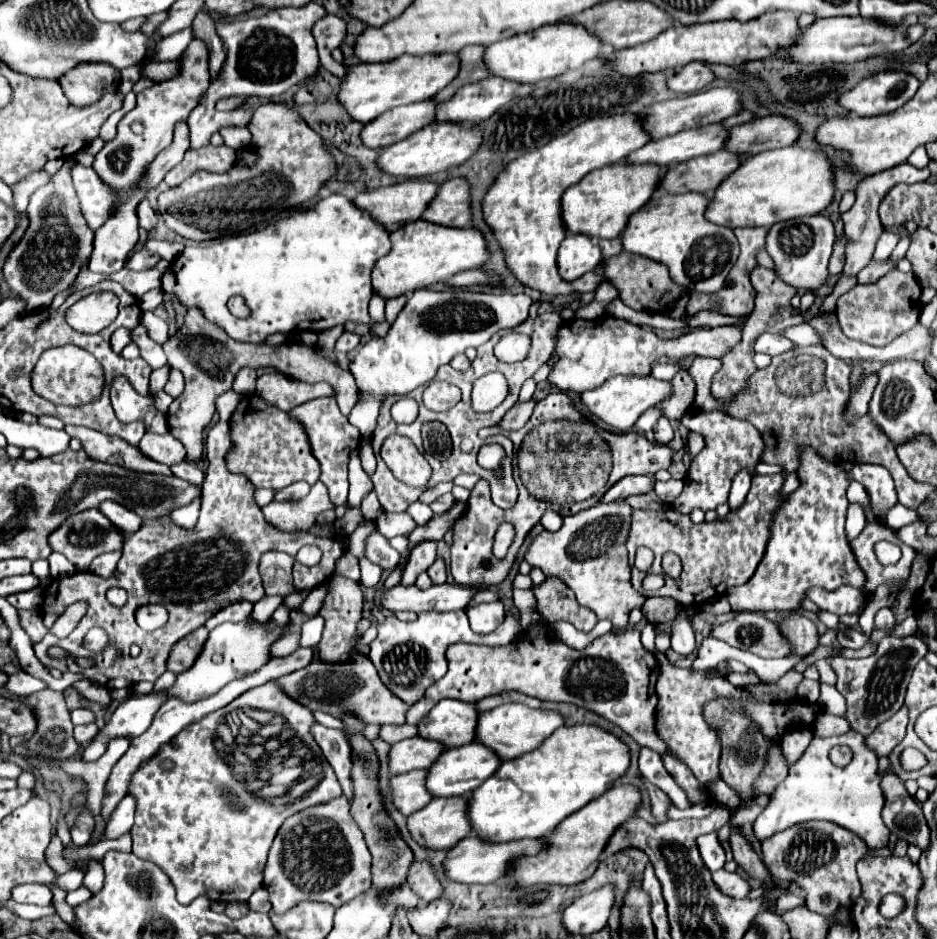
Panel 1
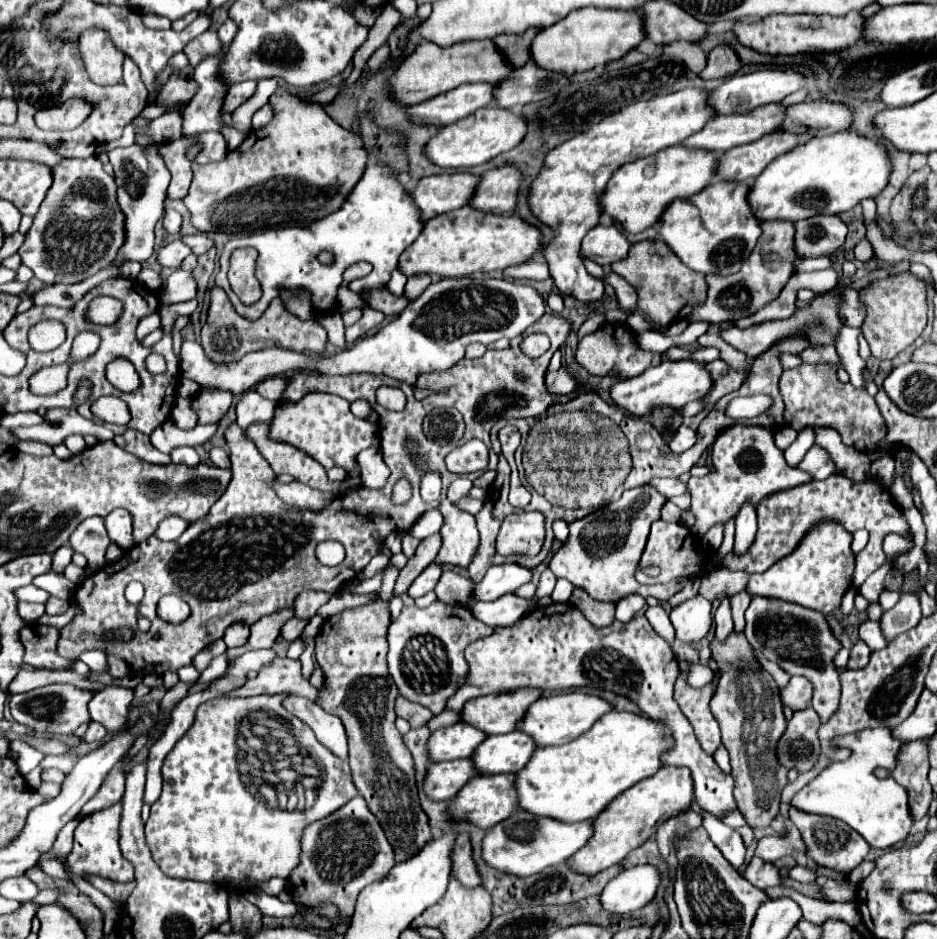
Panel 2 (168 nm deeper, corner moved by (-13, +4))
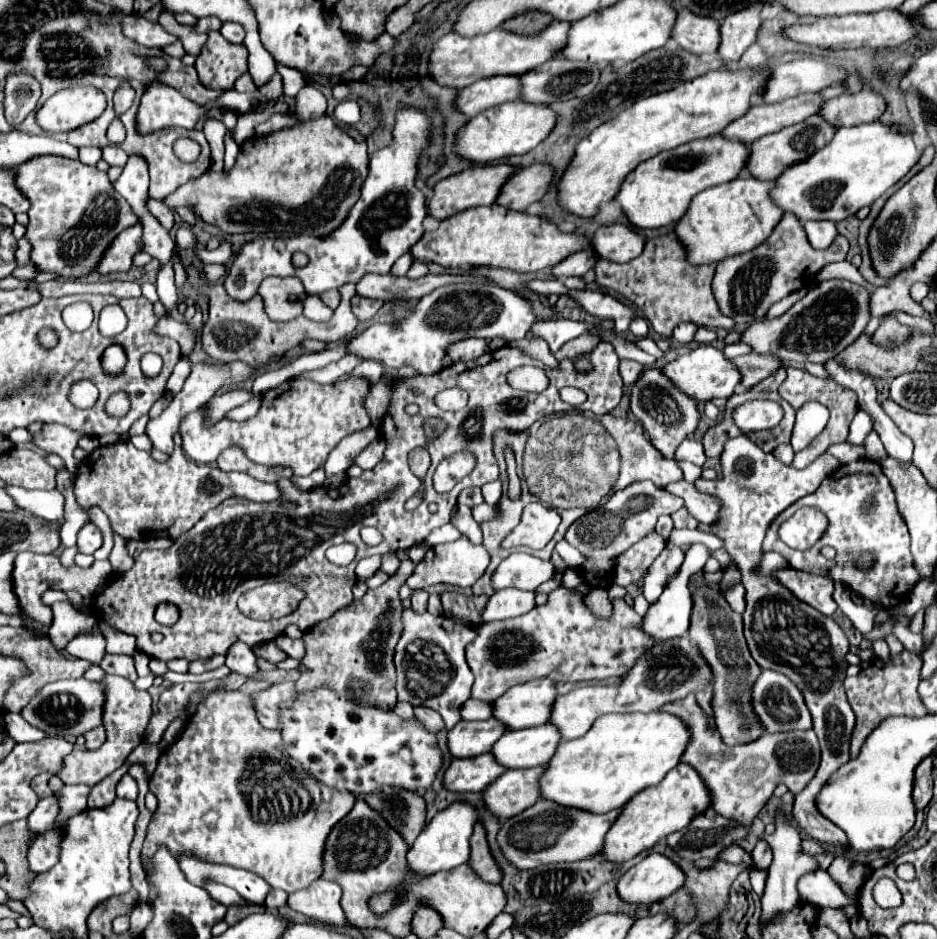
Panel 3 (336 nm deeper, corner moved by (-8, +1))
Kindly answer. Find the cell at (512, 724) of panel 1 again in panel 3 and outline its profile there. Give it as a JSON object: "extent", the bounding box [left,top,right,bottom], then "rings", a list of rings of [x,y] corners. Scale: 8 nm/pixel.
{"extent":[548,635,712,739],"rings":[[[688,635],[678,639],[668,639],[664,643],[656,643],[646,655],[642,655],[630,675],[616,687],[592,685],[592,687],[578,687],[566,695],[560,695],[552,705],[552,715],[548,723],[558,727],[562,739],[576,739],[582,737],[592,723],[606,713],[650,713],[658,711],[664,703],[676,701],[686,697],[688,693],[696,693],[704,689],[704,685],[712,681],[712,671],[708,663],[698,653],[696,645],[688,639]]]}

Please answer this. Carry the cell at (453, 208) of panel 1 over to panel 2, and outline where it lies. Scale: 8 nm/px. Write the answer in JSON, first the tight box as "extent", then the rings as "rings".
{"extent":[469,166,523,214],"rings":[[[501,166],[489,170],[481,174],[479,188],[471,198],[469,206],[495,214],[511,214],[517,204],[521,182],[523,182],[523,174],[515,166]]]}

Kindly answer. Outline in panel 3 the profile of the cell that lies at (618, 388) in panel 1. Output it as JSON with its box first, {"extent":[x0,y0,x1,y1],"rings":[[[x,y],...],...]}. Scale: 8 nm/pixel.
{"extent":[662,345,740,403],"rings":[[[700,345],[680,357],[676,357],[674,361],[666,363],[662,369],[662,375],[666,375],[678,389],[682,389],[684,395],[690,395],[690,399],[694,399],[696,403],[702,401],[712,401],[712,399],[728,399],[736,385],[740,383],[740,373],[738,369],[728,363],[728,359],[722,355],[722,351],[714,349],[712,345]]]}

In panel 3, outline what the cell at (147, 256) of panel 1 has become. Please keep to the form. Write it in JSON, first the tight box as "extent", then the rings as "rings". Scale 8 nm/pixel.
{"extent":[156,255,178,315],"rings":[[[176,255],[170,259],[170,263],[166,267],[160,269],[157,274],[156,289],[160,302],[166,309],[166,315],[178,301],[178,293],[174,280],[174,263],[176,263]]]}

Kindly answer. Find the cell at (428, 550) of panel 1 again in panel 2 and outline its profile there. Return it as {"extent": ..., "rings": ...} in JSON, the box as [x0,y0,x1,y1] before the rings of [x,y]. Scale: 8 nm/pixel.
{"extent":[407,564,443,598],"rings":[[[431,564],[427,570],[423,570],[423,572],[421,572],[421,576],[417,576],[417,578],[415,578],[415,582],[411,584],[411,588],[409,588],[409,592],[407,592],[407,594],[409,594],[411,598],[425,596],[427,592],[431,592],[431,590],[437,586],[441,572],[443,572],[443,570],[435,568],[435,564]]]}

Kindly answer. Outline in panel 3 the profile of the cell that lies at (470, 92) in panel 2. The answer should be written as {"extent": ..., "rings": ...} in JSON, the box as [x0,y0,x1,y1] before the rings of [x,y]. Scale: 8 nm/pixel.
{"extent":[454,75,520,117],"rings":[[[498,75],[482,79],[456,93],[454,109],[462,111],[466,117],[474,117],[490,107],[502,105],[506,101],[516,101],[518,89],[520,81],[516,75]]]}

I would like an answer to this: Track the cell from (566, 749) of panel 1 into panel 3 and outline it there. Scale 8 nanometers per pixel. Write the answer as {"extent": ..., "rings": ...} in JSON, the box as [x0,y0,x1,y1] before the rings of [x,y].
{"extent":[538,713,688,813],"rings":[[[670,713],[602,715],[582,739],[558,743],[556,755],[552,755],[538,781],[540,797],[554,799],[562,807],[578,807],[580,811],[594,813],[624,807],[638,791],[658,785],[680,763],[688,739],[686,725]]]}

